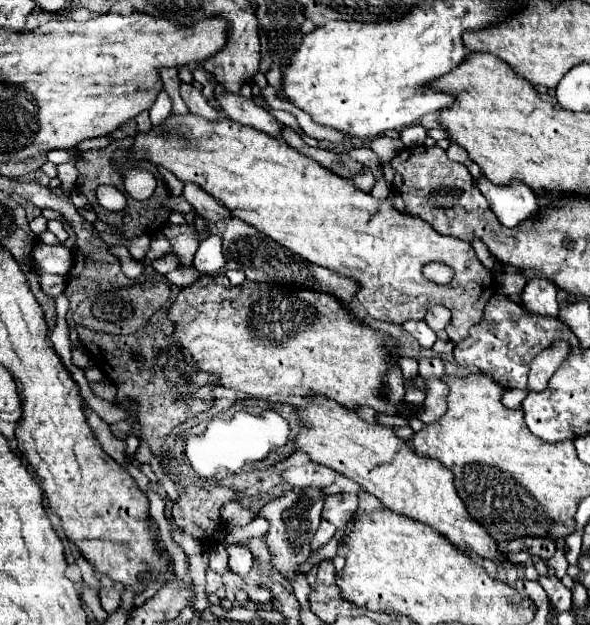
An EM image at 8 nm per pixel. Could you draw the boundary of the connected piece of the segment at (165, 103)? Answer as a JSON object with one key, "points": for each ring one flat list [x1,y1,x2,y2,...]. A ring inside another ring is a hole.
{"points":[[161,91,161,93,157,95,157,101,155,101,153,107,149,109,149,113,151,113,151,123,153,123,155,127,161,127,161,125,165,123,165,119,171,115,171,99,167,97,165,91]]}

